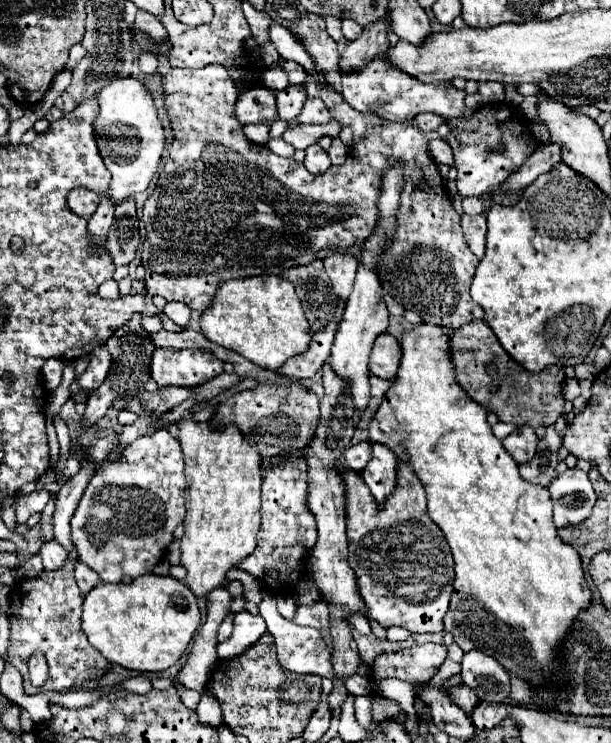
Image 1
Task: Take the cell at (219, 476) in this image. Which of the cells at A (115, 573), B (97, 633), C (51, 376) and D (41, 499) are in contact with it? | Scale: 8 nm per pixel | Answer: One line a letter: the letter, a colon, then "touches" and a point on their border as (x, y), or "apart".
A: touches (185, 478)
B: touches (191, 590)
C: apart
D: apart

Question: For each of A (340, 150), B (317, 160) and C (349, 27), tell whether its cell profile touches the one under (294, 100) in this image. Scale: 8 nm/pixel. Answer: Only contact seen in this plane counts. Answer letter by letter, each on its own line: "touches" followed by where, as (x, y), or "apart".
A: apart
B: apart
C: apart

